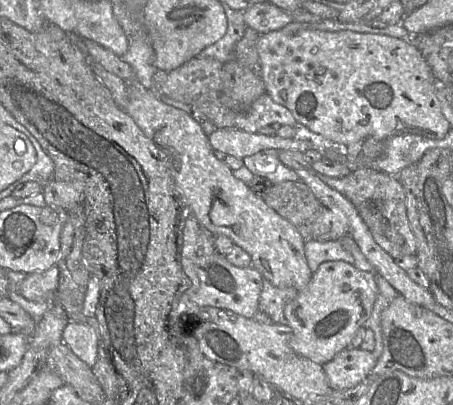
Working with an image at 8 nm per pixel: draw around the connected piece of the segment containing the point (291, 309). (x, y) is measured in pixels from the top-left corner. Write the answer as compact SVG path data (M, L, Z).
M331 260L319 265L307 286L284 308L287 325L293 330L292 350L321 365L349 347L359 327L365 326L378 294L376 272L363 271L353 264Z

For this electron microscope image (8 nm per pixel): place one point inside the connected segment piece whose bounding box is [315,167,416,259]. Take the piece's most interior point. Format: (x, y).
(379, 198)

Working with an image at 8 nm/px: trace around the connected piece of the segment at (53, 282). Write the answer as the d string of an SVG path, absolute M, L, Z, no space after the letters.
M54 266L43 272L27 274L19 293L28 300L46 302L55 295L58 282L59 270Z

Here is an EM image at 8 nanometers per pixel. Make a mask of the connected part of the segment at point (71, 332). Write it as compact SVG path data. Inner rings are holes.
M68 321L62 332L62 342L87 366L95 364L99 331L91 325Z

